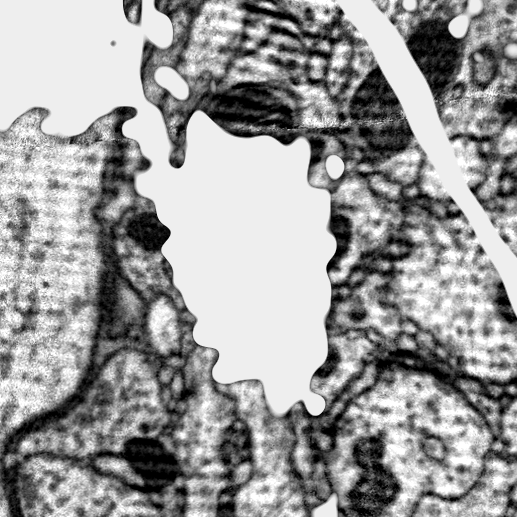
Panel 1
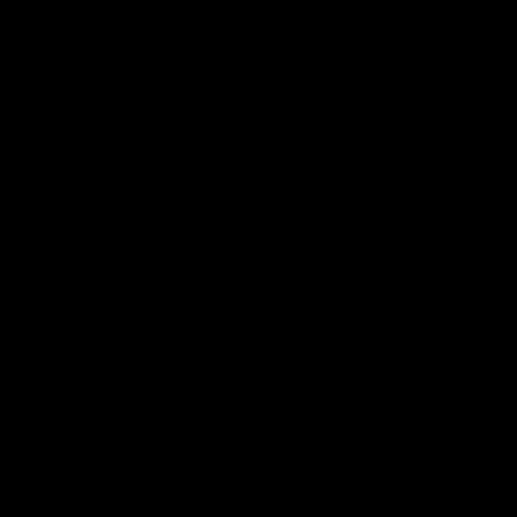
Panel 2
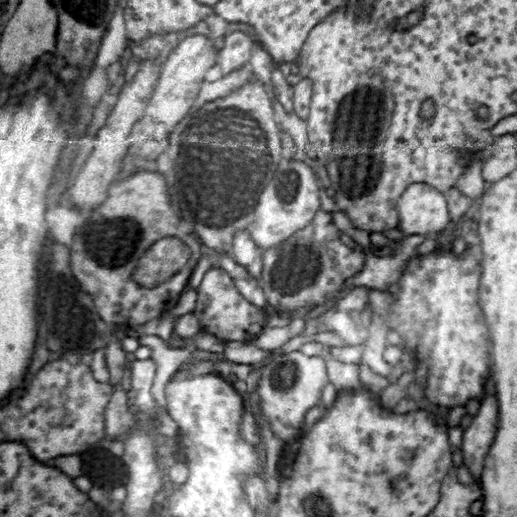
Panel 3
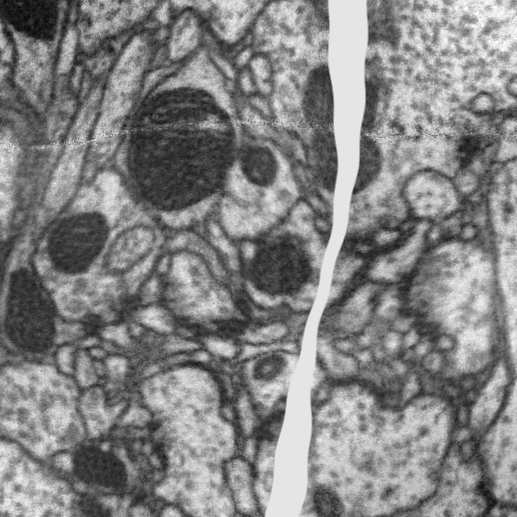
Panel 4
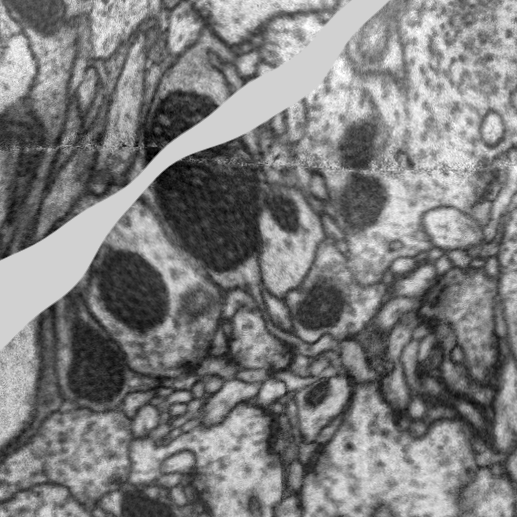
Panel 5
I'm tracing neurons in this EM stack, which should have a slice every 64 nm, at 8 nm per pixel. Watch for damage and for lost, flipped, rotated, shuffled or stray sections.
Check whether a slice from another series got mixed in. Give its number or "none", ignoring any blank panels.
none

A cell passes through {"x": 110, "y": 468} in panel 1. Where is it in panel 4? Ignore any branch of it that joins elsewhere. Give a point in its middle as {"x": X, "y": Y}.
{"x": 65, "y": 462}

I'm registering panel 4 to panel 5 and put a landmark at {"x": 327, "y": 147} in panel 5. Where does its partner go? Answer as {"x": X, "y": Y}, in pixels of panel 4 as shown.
{"x": 298, "y": 105}

